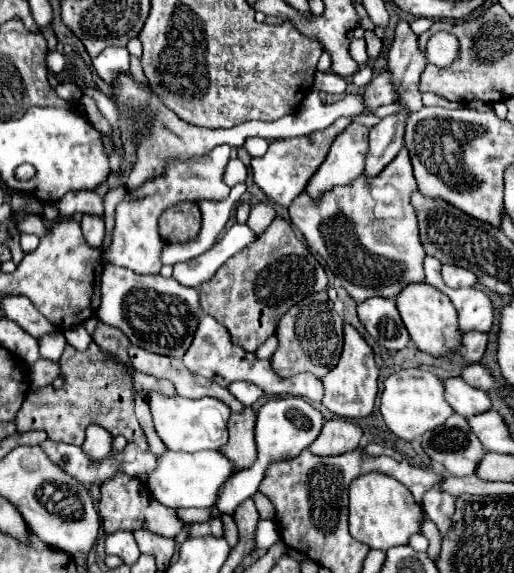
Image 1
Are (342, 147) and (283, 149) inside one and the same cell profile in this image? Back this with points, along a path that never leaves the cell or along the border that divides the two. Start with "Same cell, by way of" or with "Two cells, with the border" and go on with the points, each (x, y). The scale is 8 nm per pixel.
Two cells, with the border (313, 176), (325, 161), (329, 150), (332, 148), (334, 139), (341, 132), (344, 132), (345, 128), (352, 122)

